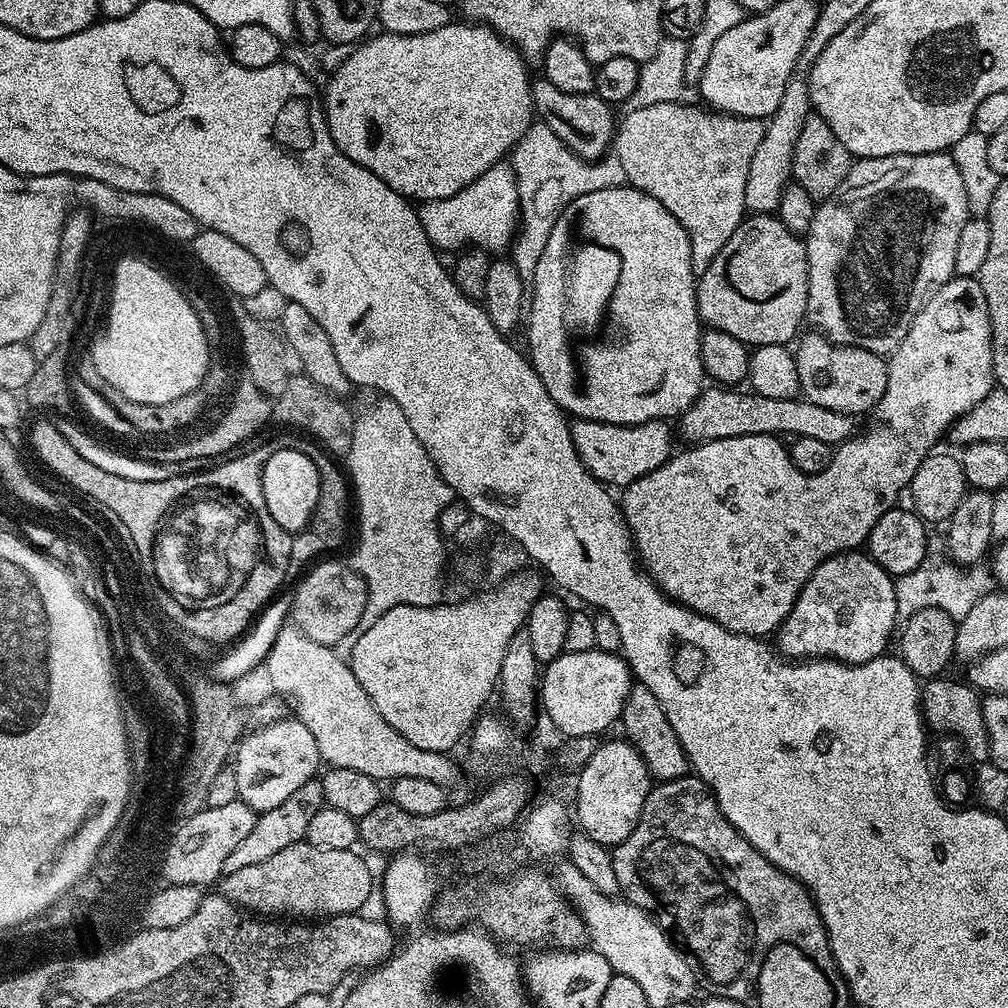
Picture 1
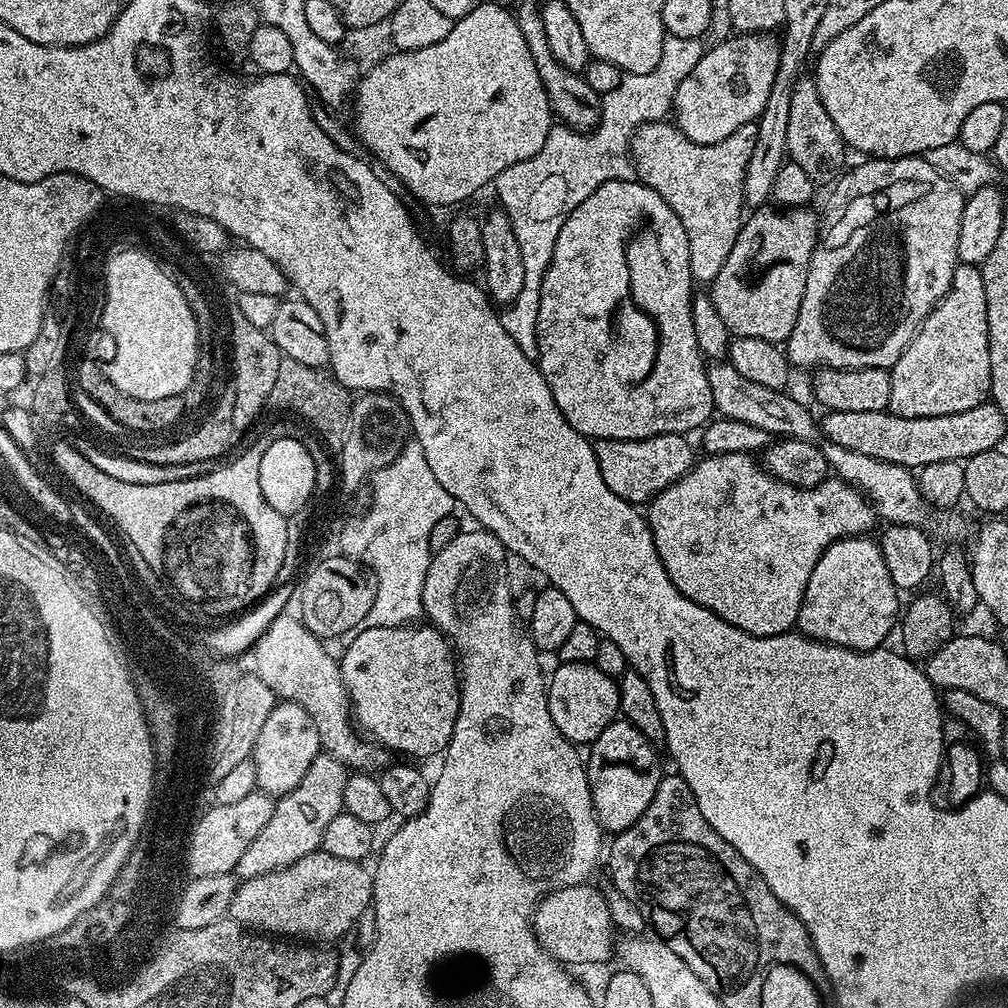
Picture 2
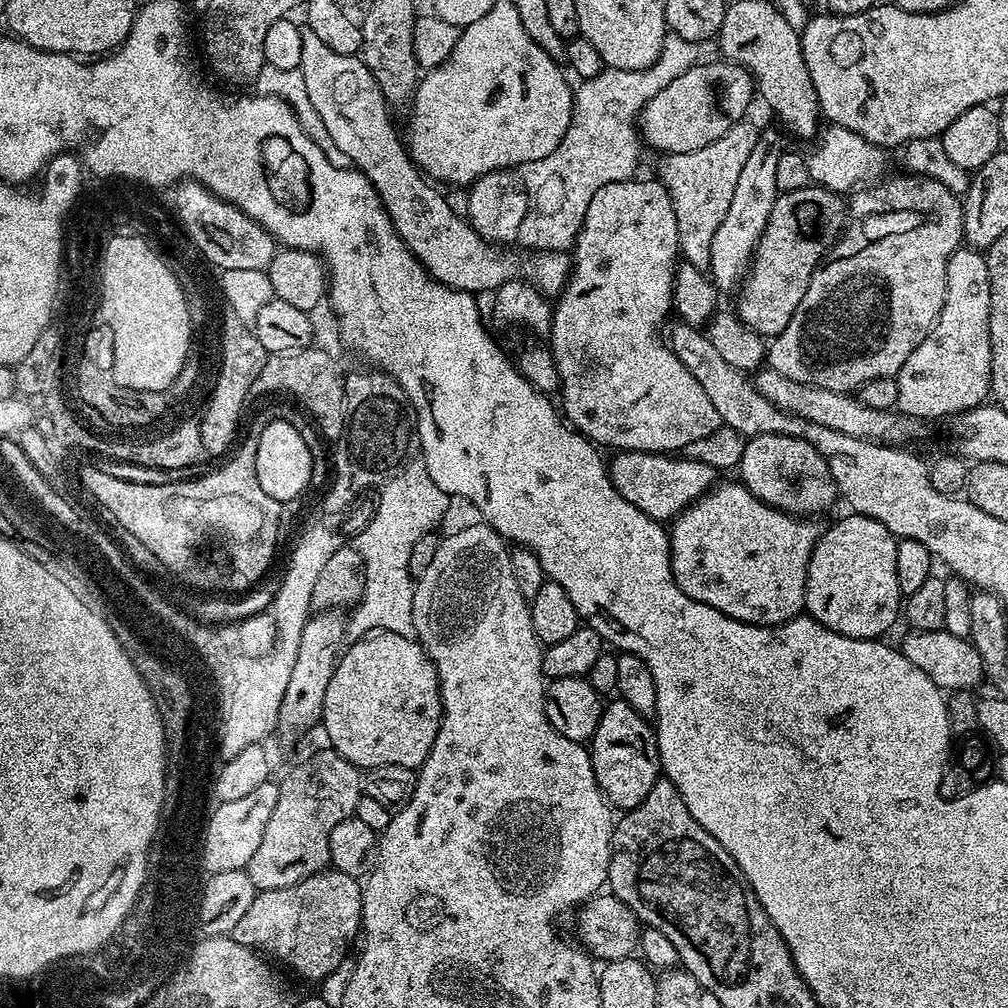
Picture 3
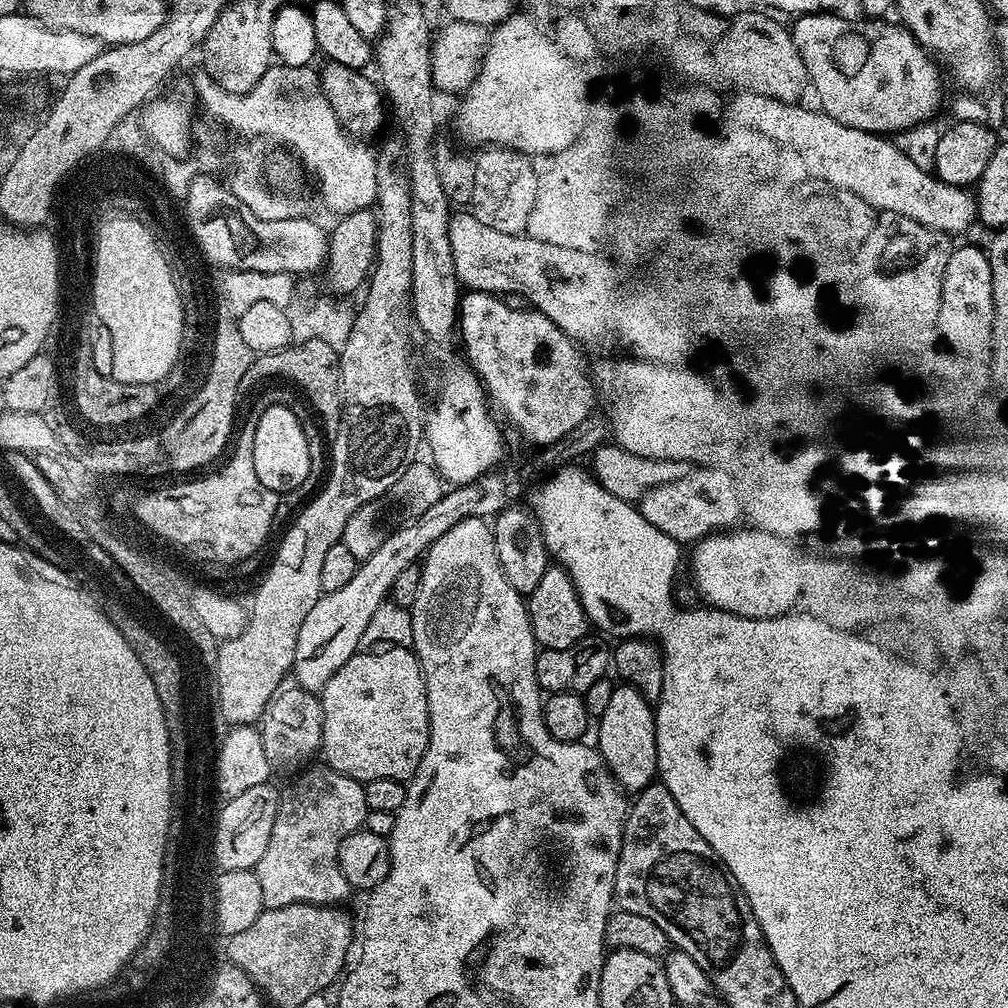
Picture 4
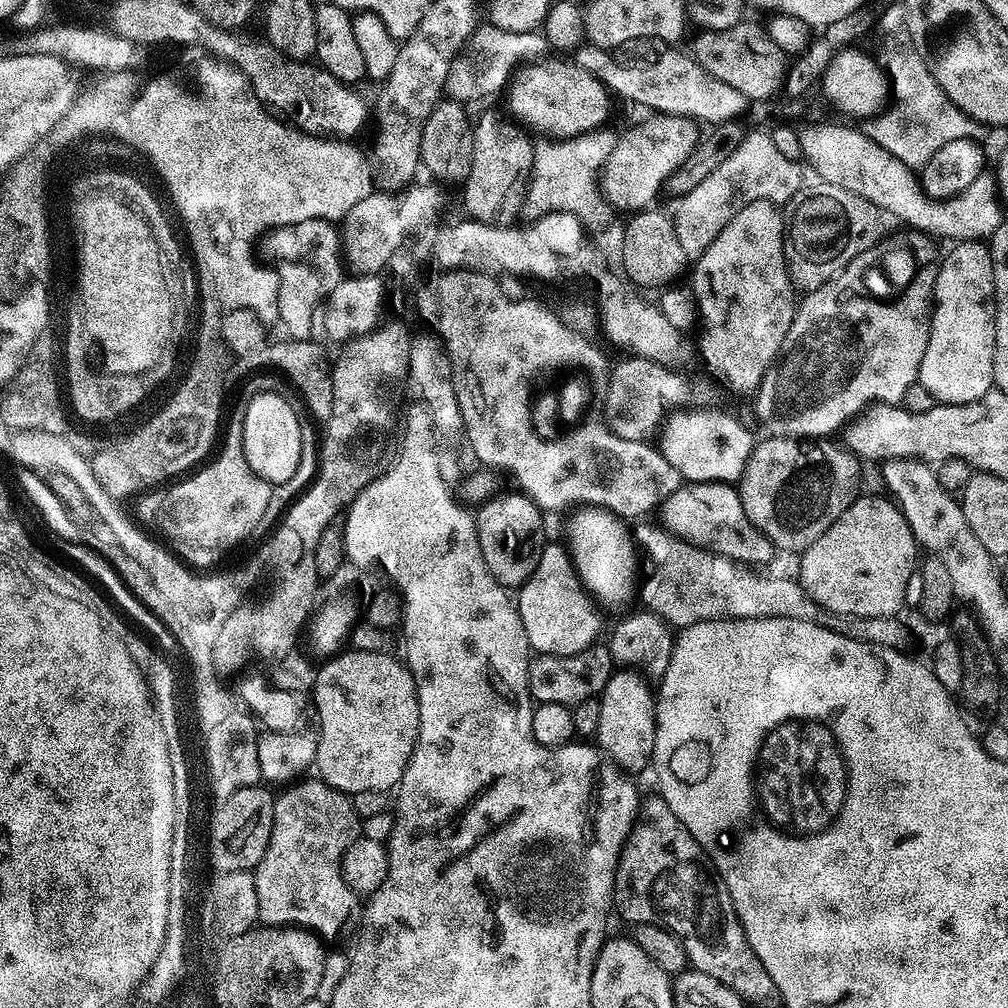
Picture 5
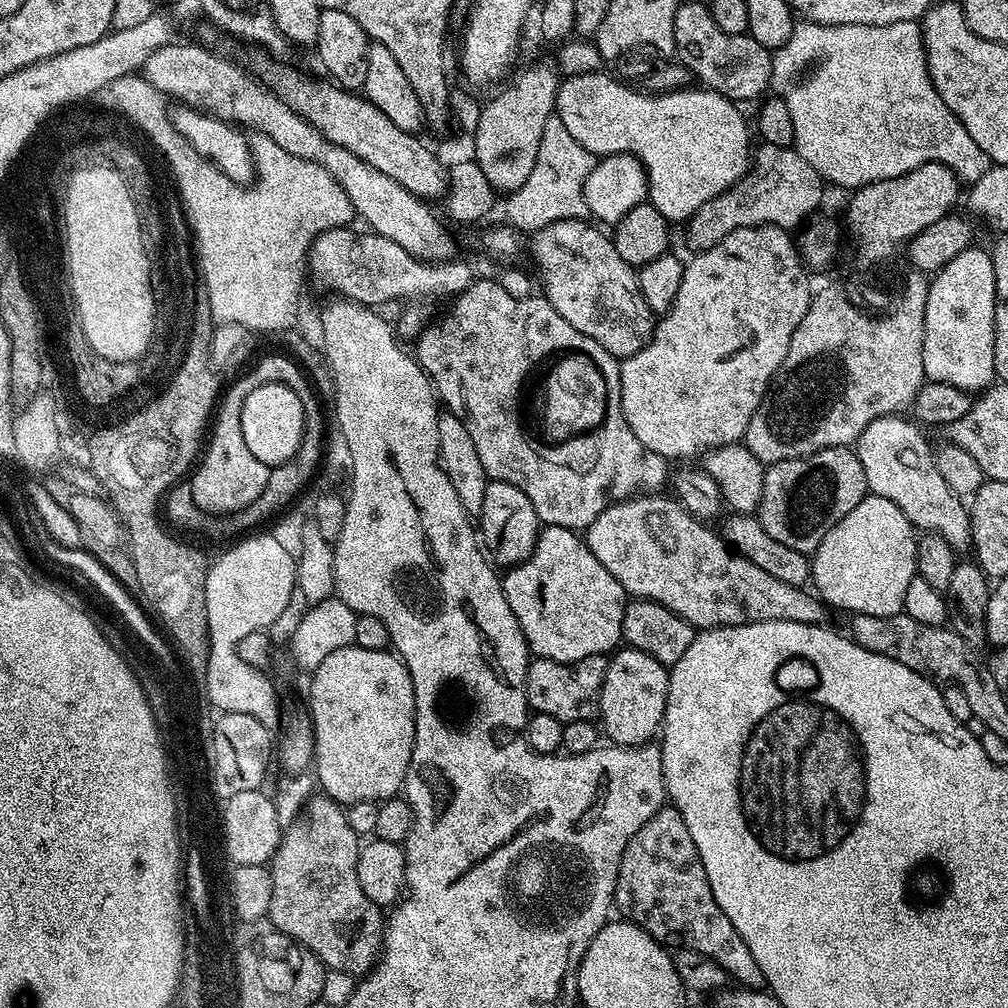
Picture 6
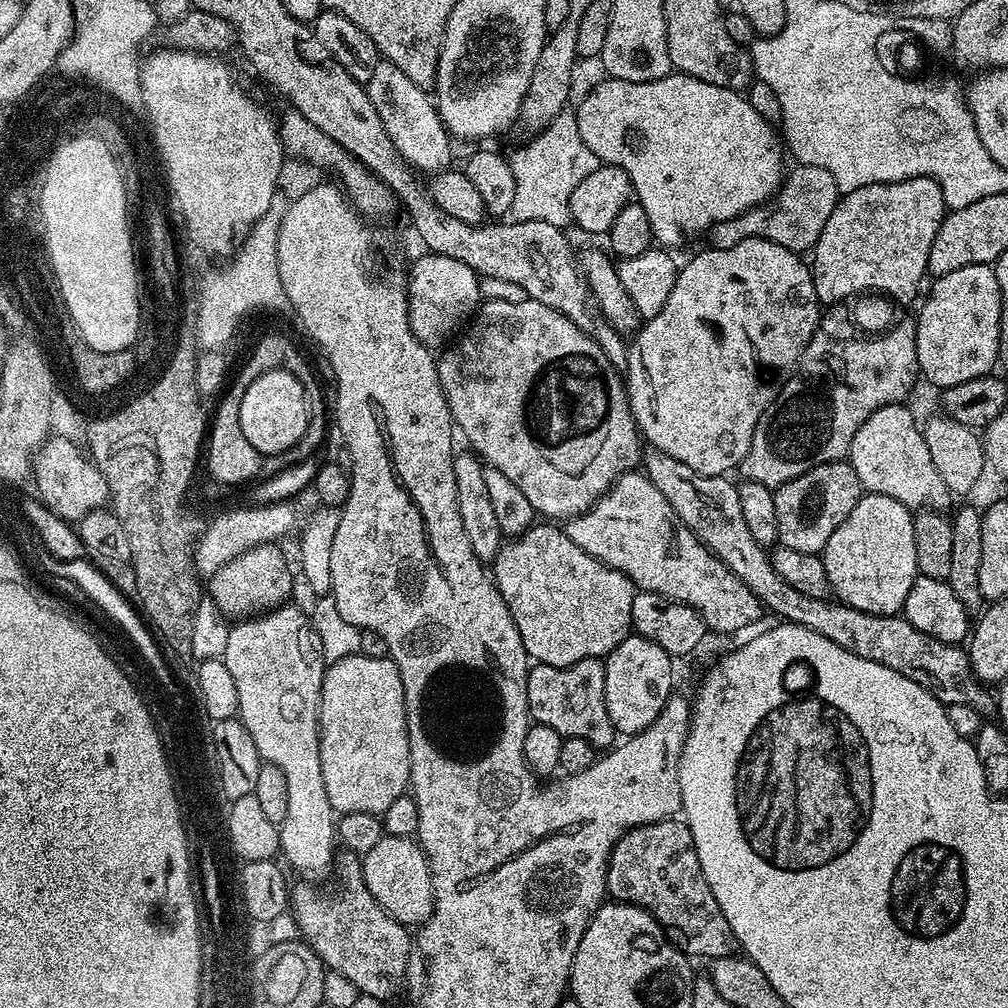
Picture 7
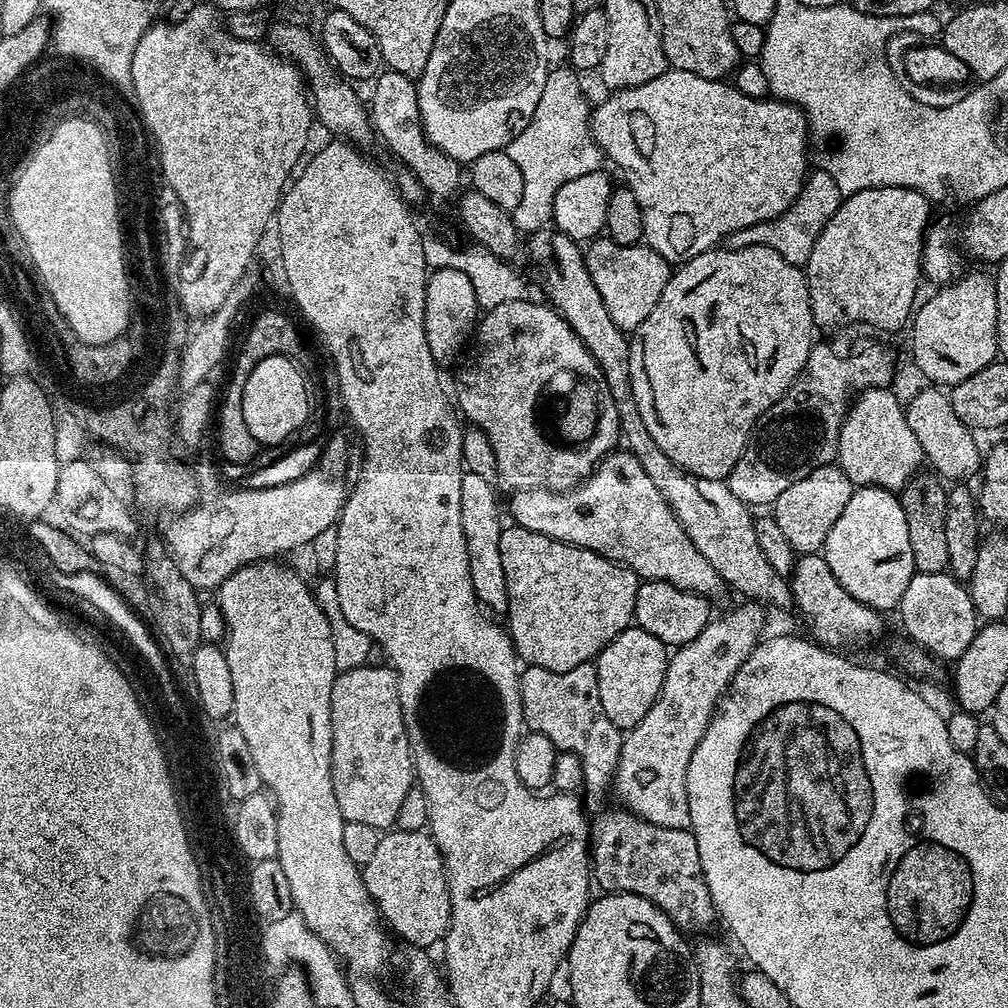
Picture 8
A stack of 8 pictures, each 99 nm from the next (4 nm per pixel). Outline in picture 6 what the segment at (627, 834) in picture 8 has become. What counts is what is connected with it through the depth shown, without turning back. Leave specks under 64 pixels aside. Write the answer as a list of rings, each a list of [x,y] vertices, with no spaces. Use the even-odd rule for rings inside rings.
[[[660,808],[655,821],[642,826],[642,830],[638,830],[634,838],[630,838],[626,850],[620,855],[614,908],[621,917],[631,920],[639,928],[645,928],[661,942],[667,941],[667,936],[672,940],[681,936],[684,939],[681,941],[687,947],[718,962],[718,966],[722,966],[722,970],[728,973],[733,981],[737,980],[737,985],[759,989],[765,987],[764,975],[758,962],[754,962],[754,954],[750,954],[750,946],[742,942],[738,930],[734,930],[734,922],[726,918],[722,906],[718,906],[710,890],[710,882],[706,878],[706,870],[698,854],[698,846],[694,846],[694,838],[690,838],[690,830],[686,830],[686,822],[682,822],[682,814],[677,808]]]

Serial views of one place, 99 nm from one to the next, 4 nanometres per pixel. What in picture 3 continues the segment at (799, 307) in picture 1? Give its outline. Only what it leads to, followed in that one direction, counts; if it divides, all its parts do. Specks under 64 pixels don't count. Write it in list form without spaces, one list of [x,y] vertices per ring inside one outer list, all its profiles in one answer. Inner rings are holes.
[[[823,186],[779,193],[774,210],[770,210],[760,247],[756,250],[754,267],[746,283],[739,289],[740,297],[734,305],[740,320],[765,338],[777,336],[786,330],[794,310],[798,310],[798,302],[802,302],[802,294],[806,294],[806,286],[810,286],[810,278],[845,228],[846,200],[843,195]]]

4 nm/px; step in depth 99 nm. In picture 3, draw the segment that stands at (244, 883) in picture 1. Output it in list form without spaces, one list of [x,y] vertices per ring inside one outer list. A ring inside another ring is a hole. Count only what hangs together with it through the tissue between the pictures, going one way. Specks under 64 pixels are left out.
[[[329,867],[302,882],[294,882],[294,886],[257,892],[246,915],[238,921],[238,926],[234,926],[232,936],[247,948],[258,944],[265,957],[281,960],[302,979],[321,982],[350,956],[348,947],[361,935],[363,918],[361,881]]]

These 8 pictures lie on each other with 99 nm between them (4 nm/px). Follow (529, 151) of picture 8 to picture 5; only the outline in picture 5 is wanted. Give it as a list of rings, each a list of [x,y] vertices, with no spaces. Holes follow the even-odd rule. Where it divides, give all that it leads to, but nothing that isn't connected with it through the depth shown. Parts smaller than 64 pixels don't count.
[[[597,130],[583,136],[567,138],[540,138],[535,141],[532,153],[532,179],[522,209],[525,221],[531,222],[548,212],[569,212],[580,219],[585,229],[604,228],[614,217],[614,209],[605,203],[598,191],[600,167],[614,150],[617,133]]]

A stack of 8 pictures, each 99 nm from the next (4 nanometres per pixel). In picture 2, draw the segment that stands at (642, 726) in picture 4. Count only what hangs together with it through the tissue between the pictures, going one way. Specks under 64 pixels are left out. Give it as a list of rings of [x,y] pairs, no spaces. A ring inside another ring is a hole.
[[[617,718],[610,726],[606,726],[606,730],[602,730],[602,734],[598,734],[587,752],[588,785],[596,821],[601,829],[605,833],[615,834],[634,826],[634,822],[642,818],[646,806],[650,806],[654,790],[658,790],[662,769],[656,757],[657,745],[646,739],[642,730],[638,730],[631,722]]]

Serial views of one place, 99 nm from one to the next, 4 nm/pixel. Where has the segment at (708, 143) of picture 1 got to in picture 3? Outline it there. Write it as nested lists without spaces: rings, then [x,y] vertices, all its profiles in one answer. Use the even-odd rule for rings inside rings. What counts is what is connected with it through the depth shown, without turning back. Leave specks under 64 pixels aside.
[[[748,122],[734,125],[722,138],[702,146],[702,150],[690,150],[686,154],[667,153],[660,164],[658,179],[674,202],[674,218],[678,218],[678,242],[680,256],[687,263],[705,270],[711,269],[710,248],[726,210],[730,210],[730,198],[734,198],[734,186],[738,186],[738,174],[750,158],[758,135]]]

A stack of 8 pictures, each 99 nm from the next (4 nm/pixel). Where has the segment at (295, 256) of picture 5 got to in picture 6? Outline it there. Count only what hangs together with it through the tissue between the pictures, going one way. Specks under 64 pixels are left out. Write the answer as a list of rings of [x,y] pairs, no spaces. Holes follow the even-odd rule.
[[[351,227],[328,228],[312,241],[306,259],[306,268],[316,280],[321,280],[336,294],[357,304],[381,306],[387,300],[414,300],[419,304],[408,307],[400,318],[398,334],[401,339],[417,339],[424,331],[428,317],[423,307],[428,300],[454,298],[464,292],[474,279],[469,266],[458,258],[451,261],[420,261],[407,254],[389,238],[371,230],[352,232]]]

